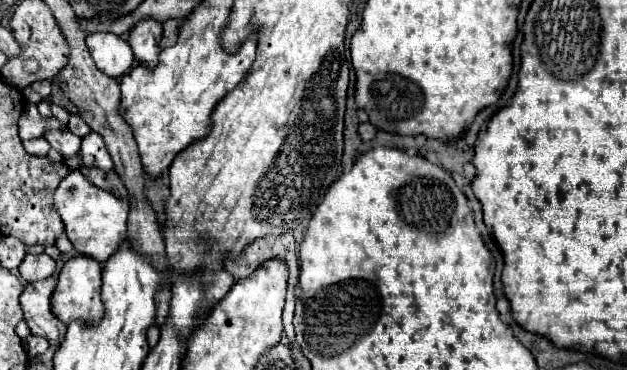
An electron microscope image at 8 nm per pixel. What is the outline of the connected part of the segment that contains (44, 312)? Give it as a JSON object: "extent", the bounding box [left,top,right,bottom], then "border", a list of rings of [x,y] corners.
{"extent":[21,276,67,346],"border":[[[51,276],[43,282],[33,282],[25,286],[21,294],[21,308],[25,312],[25,322],[31,328],[31,334],[47,338],[51,346],[59,346],[65,338],[67,326],[53,314],[51,296],[57,280]]]}

